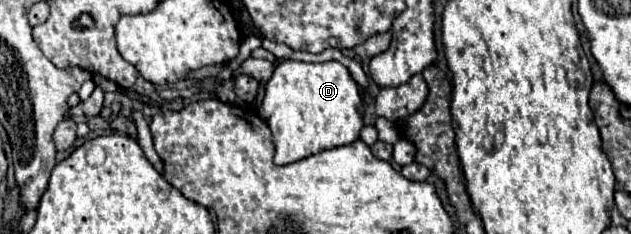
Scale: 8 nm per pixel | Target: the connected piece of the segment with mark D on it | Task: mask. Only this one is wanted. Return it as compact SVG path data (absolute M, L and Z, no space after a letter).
M282 60L266 84L260 114L274 136L274 164L292 164L328 148L358 140L362 122L362 98L358 84L340 62L296 62Z

